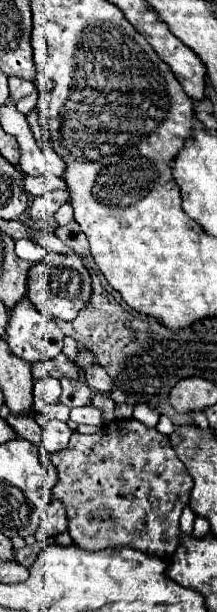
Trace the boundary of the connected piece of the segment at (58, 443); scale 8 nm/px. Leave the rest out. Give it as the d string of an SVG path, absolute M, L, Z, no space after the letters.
M50 420L42 428L42 444L40 452L46 454L46 456L52 456L54 452L60 452L60 450L66 450L68 448L68 442L70 442L70 436L72 436L72 430L68 428L66 422L60 422L60 420Z

